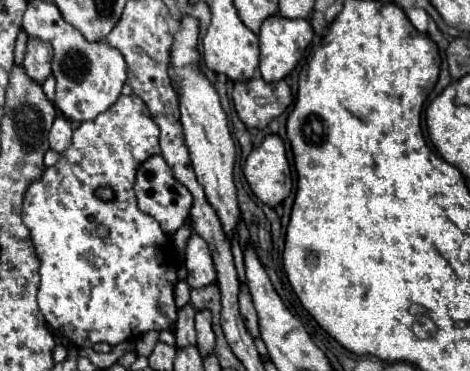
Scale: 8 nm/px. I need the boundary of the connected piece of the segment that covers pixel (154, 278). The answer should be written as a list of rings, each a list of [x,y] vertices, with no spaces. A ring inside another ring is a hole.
[[[120,95],[118,101],[104,113],[100,113],[96,119],[92,121],[82,121],[80,127],[74,131],[74,139],[72,145],[60,155],[60,161],[54,167],[48,167],[42,175],[40,181],[34,181],[24,197],[24,211],[22,211],[22,221],[26,223],[26,227],[30,229],[32,241],[36,245],[36,255],[40,259],[40,289],[38,289],[38,305],[40,311],[46,317],[46,323],[50,327],[54,327],[56,331],[60,331],[72,345],[76,347],[92,347],[94,343],[110,343],[110,345],[118,345],[122,341],[134,341],[138,337],[142,337],[148,331],[170,331],[172,325],[178,319],[178,307],[174,303],[174,285],[178,283],[178,275],[176,275],[176,253],[174,253],[174,245],[170,241],[170,237],[160,229],[158,221],[146,213],[142,213],[138,209],[136,203],[136,193],[134,193],[134,181],[136,181],[136,171],[138,167],[152,155],[160,153],[160,145],[158,145],[158,125],[154,123],[154,119],[150,117],[144,101],[138,95]],[[100,187],[110,187],[114,191],[114,199],[112,201],[104,201],[100,197],[96,197],[96,189]]]

